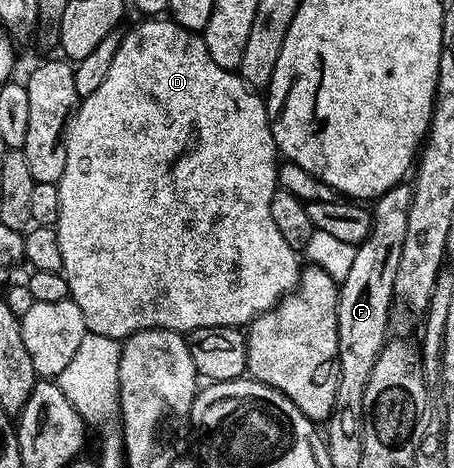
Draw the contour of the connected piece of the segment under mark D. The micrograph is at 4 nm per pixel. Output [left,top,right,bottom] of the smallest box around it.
[54,18,302,342]

